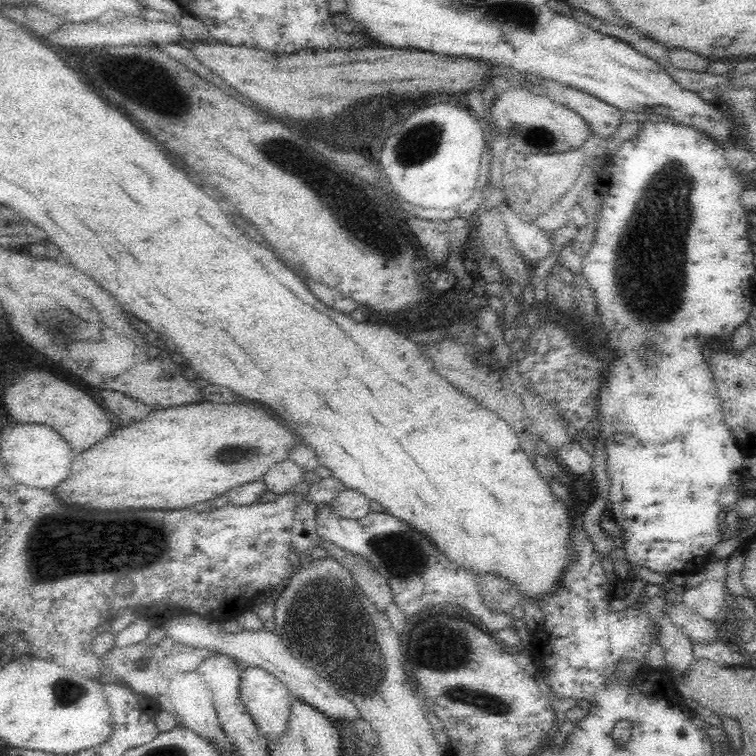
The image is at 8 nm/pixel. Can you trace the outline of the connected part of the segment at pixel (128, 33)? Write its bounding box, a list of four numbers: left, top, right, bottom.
[44,15,183,48]

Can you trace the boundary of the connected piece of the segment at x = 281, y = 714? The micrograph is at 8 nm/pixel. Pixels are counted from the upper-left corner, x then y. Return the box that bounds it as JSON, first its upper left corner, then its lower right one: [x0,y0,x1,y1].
[239,666,293,745]

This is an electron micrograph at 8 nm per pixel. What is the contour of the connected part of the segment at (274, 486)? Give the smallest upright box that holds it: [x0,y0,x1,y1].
[262,458,306,495]

